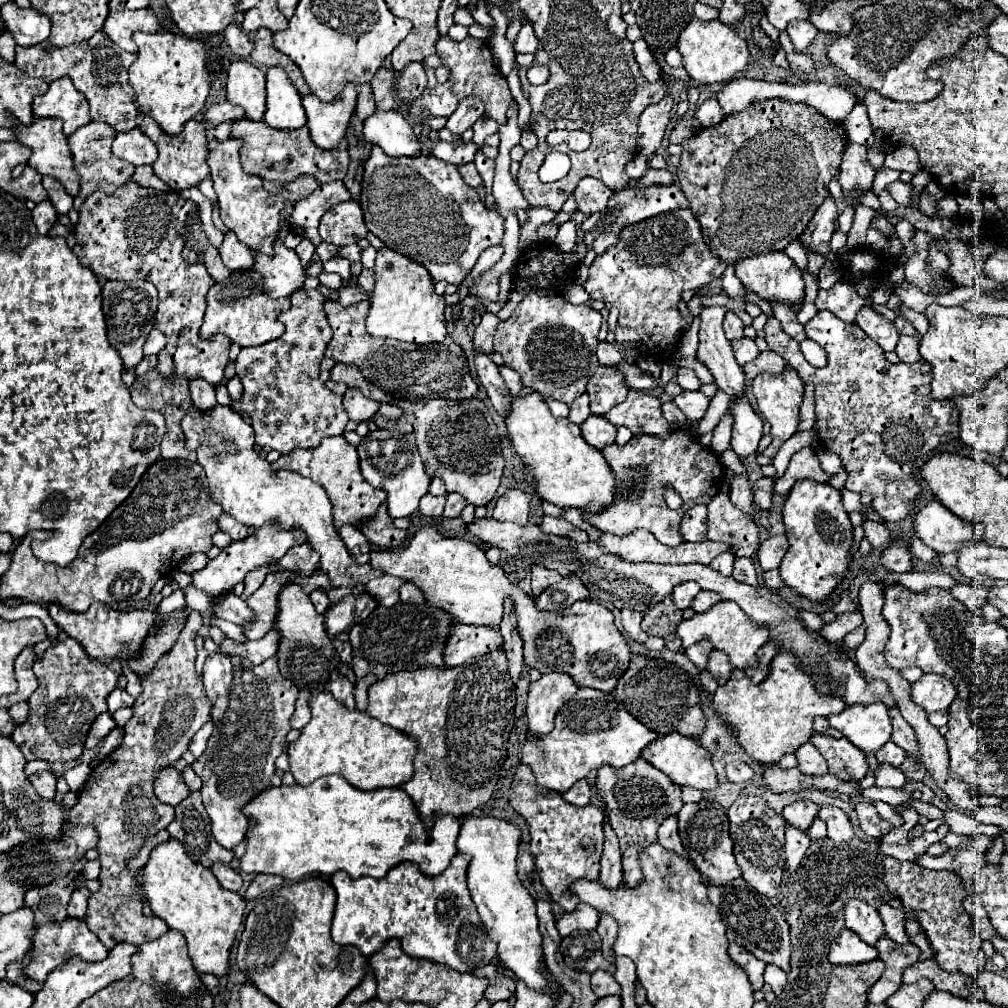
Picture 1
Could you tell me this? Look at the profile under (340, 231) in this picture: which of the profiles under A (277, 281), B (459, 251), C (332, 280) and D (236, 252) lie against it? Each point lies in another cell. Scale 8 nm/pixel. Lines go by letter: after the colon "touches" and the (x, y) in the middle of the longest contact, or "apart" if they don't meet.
A: apart
B: touches (363, 216)
C: apart
D: apart

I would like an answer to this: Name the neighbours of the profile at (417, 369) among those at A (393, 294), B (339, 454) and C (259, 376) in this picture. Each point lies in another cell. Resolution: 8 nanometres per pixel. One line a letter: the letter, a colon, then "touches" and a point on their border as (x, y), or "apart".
A: touches (396, 339)
B: apart
C: touches (329, 325)

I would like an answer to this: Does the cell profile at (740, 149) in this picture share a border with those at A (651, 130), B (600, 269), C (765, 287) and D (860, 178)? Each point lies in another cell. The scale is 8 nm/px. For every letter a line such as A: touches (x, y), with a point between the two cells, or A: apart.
A: apart
B: touches (704, 239)
C: touches (758, 254)
D: touches (842, 159)

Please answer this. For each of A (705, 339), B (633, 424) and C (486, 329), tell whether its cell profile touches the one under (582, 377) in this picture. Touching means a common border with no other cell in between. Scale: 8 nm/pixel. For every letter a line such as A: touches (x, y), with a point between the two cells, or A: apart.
A: apart
B: apart
C: touches (493, 336)

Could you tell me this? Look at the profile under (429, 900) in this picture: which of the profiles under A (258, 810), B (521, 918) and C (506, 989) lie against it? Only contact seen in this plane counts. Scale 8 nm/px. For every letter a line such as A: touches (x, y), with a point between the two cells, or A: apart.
A: touches (391, 868)
B: touches (475, 904)
C: touches (482, 966)

